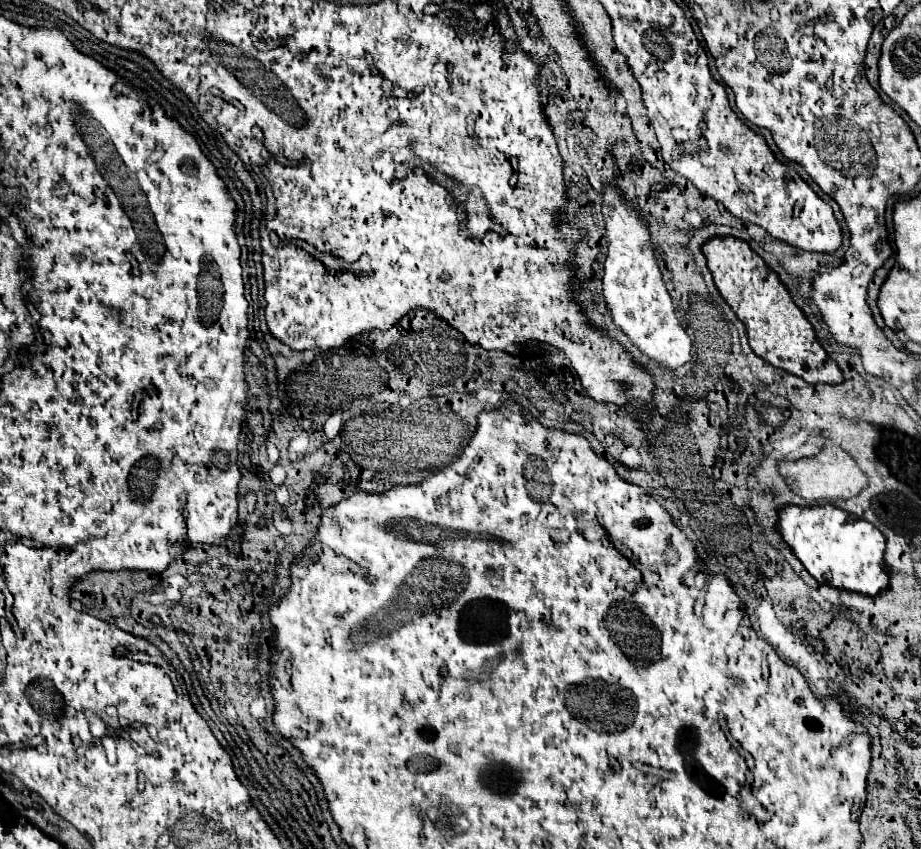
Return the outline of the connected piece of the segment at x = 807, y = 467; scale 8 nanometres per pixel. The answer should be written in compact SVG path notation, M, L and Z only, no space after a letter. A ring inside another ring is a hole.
M825 440L823 448L809 458L799 458L793 462L781 460L777 464L779 474L785 478L787 486L801 498L815 502L815 500L831 500L831 498L853 498L861 492L861 488L867 484L867 476L859 470L855 460L839 446L835 446L831 440Z

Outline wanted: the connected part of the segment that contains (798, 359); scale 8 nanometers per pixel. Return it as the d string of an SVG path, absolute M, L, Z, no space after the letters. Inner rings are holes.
M715 236L707 240L701 246L701 250L707 258L707 266L713 274L717 290L733 308L737 318L745 324L749 344L759 358L763 358L775 368L781 368L813 384L841 382L839 366L827 356L823 346L817 342L815 332L803 316L803 312L793 304L785 286L769 270L769 266L749 248L745 240L733 236Z

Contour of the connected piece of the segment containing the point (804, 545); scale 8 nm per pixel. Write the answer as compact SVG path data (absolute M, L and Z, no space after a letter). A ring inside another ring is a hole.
M791 504L781 508L775 528L779 530L781 538L791 546L797 560L807 568L809 574L813 574L817 582L869 596L875 596L877 592L887 588L889 576L885 570L881 570L885 538L867 520L861 520L855 514L847 514L845 510L833 504L825 506Z

